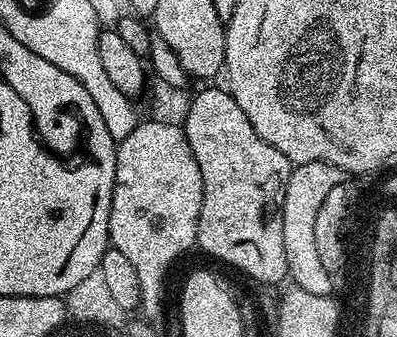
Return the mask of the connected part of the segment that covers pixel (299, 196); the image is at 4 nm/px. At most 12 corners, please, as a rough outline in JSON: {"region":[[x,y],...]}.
{"region":[[324,161],[297,164],[284,189],[288,279],[330,295],[335,276],[315,246],[320,205],[344,173]]}

